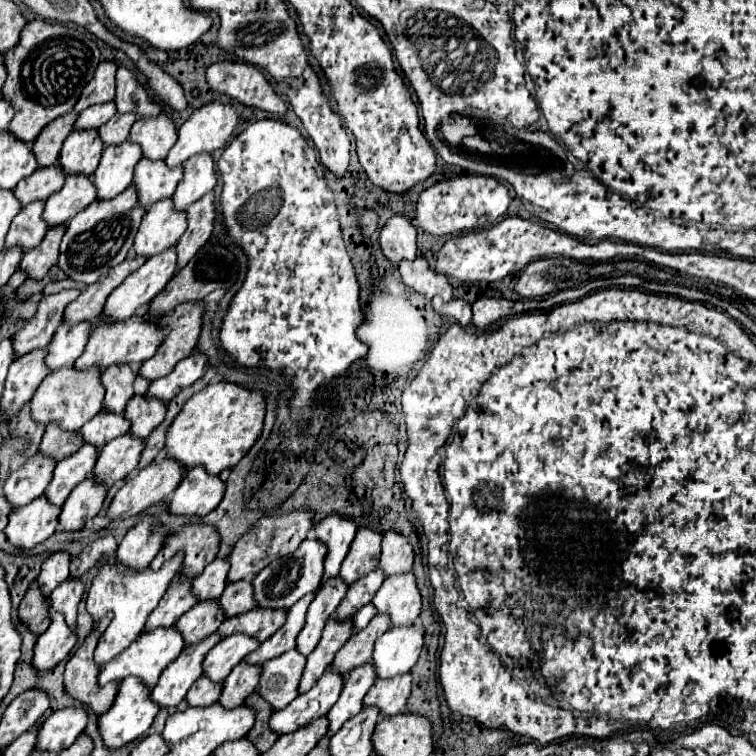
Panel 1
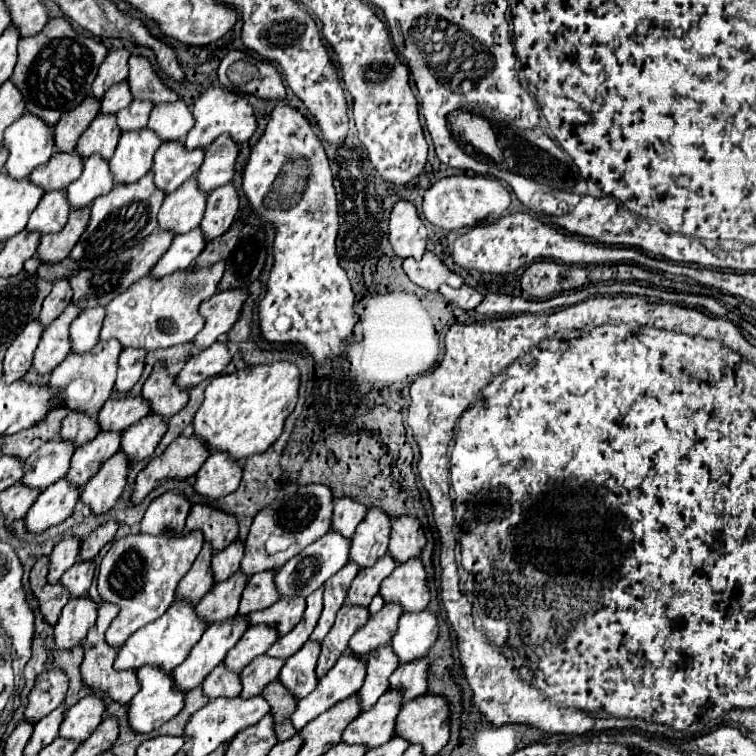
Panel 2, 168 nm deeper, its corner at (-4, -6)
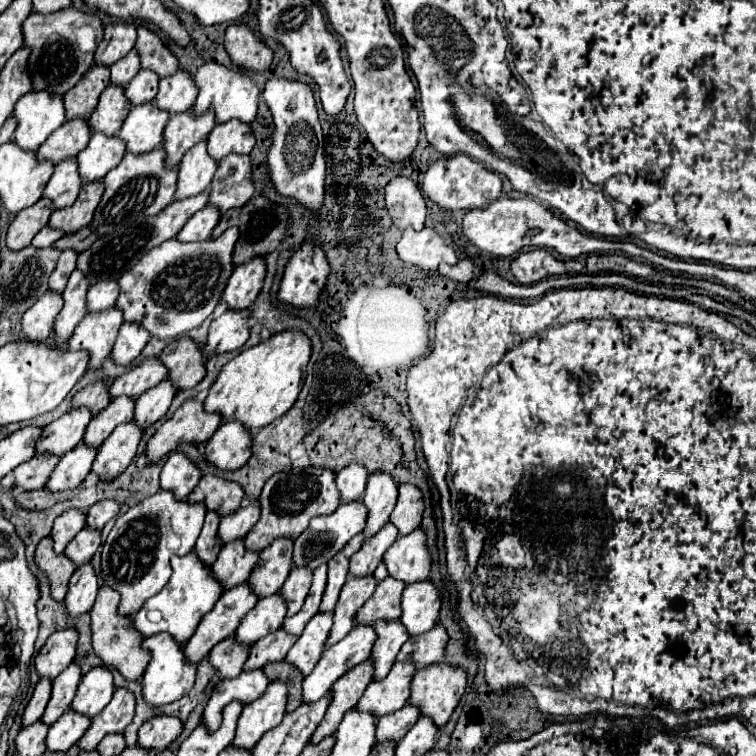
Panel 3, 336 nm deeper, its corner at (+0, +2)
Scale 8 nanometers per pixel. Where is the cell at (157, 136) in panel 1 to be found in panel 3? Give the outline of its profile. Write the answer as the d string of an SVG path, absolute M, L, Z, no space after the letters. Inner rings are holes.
M176 70L172 76L160 80L160 90L154 102L170 114L180 114L194 106L196 94L198 88L192 74L186 70Z

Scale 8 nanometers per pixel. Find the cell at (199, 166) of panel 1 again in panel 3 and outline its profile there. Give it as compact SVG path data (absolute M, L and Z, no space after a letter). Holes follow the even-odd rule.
M228 120L216 124L208 136L208 152L216 162L220 162L224 156L232 152L250 154L254 144L256 138L252 134L250 124L244 124L240 120Z

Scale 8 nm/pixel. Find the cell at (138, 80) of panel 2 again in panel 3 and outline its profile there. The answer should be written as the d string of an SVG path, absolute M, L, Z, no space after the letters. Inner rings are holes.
M146 26L138 28L136 50L140 52L142 68L152 68L160 78L170 76L172 72L178 70L178 58L170 52L164 40Z

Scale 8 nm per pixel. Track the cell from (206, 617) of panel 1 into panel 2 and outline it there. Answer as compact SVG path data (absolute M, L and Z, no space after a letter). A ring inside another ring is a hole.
M236 572L236 576L230 576L230 580L214 584L214 588L196 604L196 616L204 624L218 624L234 618L238 614L240 592L244 590L246 580L248 576Z

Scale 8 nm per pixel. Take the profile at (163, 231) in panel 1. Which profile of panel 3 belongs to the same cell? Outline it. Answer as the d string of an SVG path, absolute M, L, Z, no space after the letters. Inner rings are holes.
M206 140L192 146L192 150L186 152L184 160L180 162L178 188L174 198L182 200L184 196L200 194L204 188L210 186L216 168L218 168L216 160L206 150Z

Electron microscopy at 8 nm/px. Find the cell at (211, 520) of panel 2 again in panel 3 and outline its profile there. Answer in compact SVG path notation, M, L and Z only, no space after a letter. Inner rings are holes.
M214 474L202 476L196 488L190 492L190 502L204 502L206 508L218 510L220 516L234 512L244 498L244 490L238 482L218 478Z

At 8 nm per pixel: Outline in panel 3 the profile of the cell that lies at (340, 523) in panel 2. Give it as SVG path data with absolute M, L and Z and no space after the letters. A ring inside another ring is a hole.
M348 464L336 474L336 484L342 494L342 502L360 500L364 496L368 470L362 464Z

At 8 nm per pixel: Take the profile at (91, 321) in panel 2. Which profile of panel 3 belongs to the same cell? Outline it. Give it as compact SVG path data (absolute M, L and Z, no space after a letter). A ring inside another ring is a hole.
M102 280L88 290L88 312L98 312L116 304L120 286L118 280Z

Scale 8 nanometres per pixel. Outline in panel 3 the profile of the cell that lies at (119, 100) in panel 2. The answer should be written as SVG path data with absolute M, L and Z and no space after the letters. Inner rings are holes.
M132 48L124 58L120 58L116 64L110 66L112 70L112 82L118 86L126 86L136 72L140 70L140 54L136 48Z

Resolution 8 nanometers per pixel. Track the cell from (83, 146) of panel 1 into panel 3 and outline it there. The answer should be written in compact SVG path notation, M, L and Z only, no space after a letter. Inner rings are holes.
M108 84L88 122L94 132L116 134L120 130L122 122L126 120L130 108L132 108L132 104L126 100L124 88L120 88L116 84Z

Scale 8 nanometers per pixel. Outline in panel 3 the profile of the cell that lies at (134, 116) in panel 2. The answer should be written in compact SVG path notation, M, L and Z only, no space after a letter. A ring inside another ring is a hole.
M142 68L126 86L126 96L132 104L140 104L140 102L150 102L154 100L156 92L158 92L158 76L156 72Z

